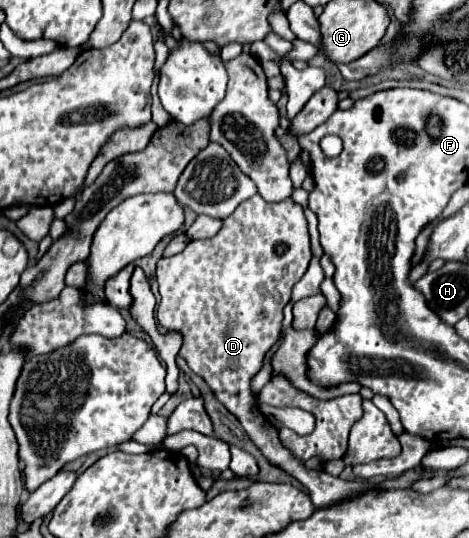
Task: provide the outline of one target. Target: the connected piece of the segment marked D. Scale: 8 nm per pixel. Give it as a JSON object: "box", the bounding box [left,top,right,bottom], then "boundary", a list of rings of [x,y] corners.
{"box":[157,195,435,509],"boundary":[[[253,195],[223,221],[223,227],[215,237],[189,241],[181,253],[159,259],[157,283],[161,303],[157,319],[165,329],[183,333],[179,355],[209,383],[217,399],[237,415],[261,453],[309,489],[315,509],[339,505],[349,501],[349,497],[355,499],[373,489],[411,489],[415,481],[431,475],[435,469],[417,465],[397,479],[387,479],[383,483],[343,481],[325,471],[307,469],[279,443],[277,429],[265,431],[261,427],[263,417],[253,409],[255,397],[249,381],[261,369],[265,353],[277,341],[283,307],[289,303],[295,283],[305,275],[309,261],[311,249],[303,207],[293,199],[267,203],[261,195]]]}

